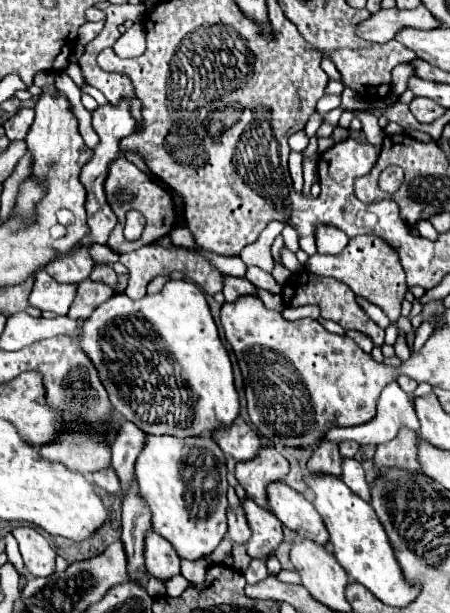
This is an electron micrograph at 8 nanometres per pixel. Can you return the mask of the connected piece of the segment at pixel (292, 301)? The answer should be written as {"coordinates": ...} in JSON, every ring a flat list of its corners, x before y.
{"coordinates":[[306,269,298,271,298,273,292,273,292,277,282,285,282,299,288,307,300,307,300,305,318,305,320,307,320,313,324,319,332,319,336,321,338,325,342,325,344,329,354,329,354,331,360,331,364,335,368,335,372,341,374,341,374,347,382,347,384,345,384,329,380,329,368,315,366,311,356,303,356,297,354,293,340,281,332,279,332,277,318,277]]}

